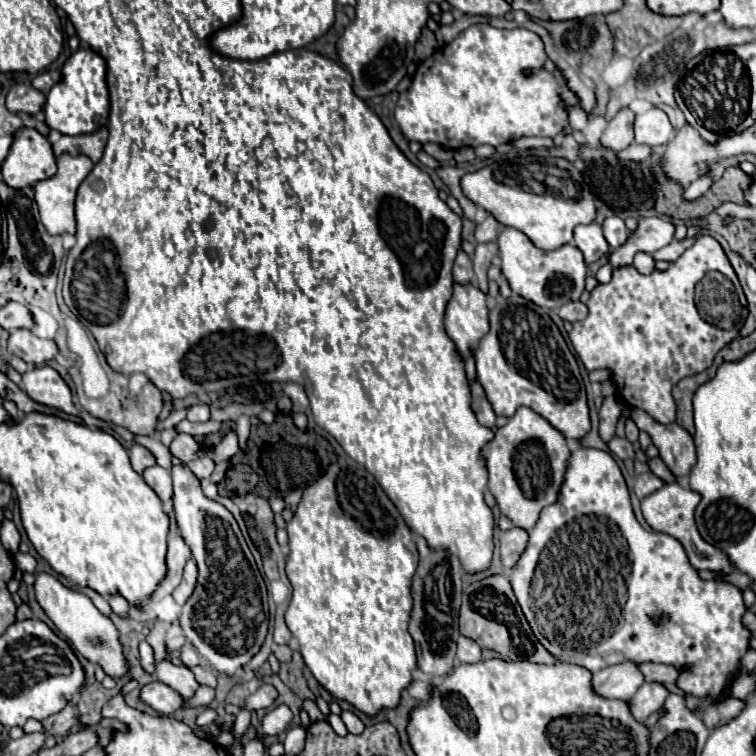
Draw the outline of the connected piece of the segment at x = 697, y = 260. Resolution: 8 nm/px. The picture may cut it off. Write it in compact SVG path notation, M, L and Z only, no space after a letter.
M709 234L697 236L695 244L689 250L685 250L677 262L671 262L667 272L655 270L653 274L643 276L633 266L619 268L617 272L613 272L613 280L609 284L597 284L595 290L591 292L591 298L587 302L587 308L589 308L587 318L581 322L573 322L573 330L569 332L571 344L589 372L597 368L609 368L613 372L613 382L619 390L621 400L625 400L627 406L637 406L645 410L659 424L673 424L677 408L671 396L671 388L681 378L693 376L709 368L715 354L739 334L739 330L733 326L739 326L741 322L741 302L729 278L735 280L737 276L721 244Z

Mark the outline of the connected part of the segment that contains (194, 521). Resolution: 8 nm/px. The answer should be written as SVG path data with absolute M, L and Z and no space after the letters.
M173 464L171 478L173 478L173 506L175 506L175 514L177 514L177 524L181 528L185 542L189 544L189 548L193 552L197 566L199 566L199 580L197 580L195 592L185 602L179 622L181 622L185 636L193 642L193 646L197 648L197 652L201 656L205 656L221 674L235 674L237 668L245 666L259 652L259 648L267 636L269 608L267 608L265 582L257 570L257 564L243 540L243 534L241 534L233 514L223 504L209 500L203 494L199 478L189 470L187 464Z

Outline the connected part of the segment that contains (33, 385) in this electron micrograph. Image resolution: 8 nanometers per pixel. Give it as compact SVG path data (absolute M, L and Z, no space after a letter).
M41 366L41 368L33 368L33 370L25 372L25 374L23 374L21 388L25 390L25 394L27 394L31 400L35 400L35 402L39 402L39 404L43 404L43 406L61 410L61 412L65 412L65 414L79 416L79 418L93 430L112 428L126 441L134 442L133 434L127 429L93 418L91 414L79 412L79 410L75 408L75 404L73 404L73 396L71 396L69 386L67 386L65 380L63 380L53 368L49 368L49 366Z

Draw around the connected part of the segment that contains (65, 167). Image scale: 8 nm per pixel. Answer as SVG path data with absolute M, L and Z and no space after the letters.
M59 156L57 158L57 174L49 180L41 180L34 187L35 200L39 206L39 216L45 230L51 236L75 234L75 194L79 184L91 172L93 162L87 156Z

